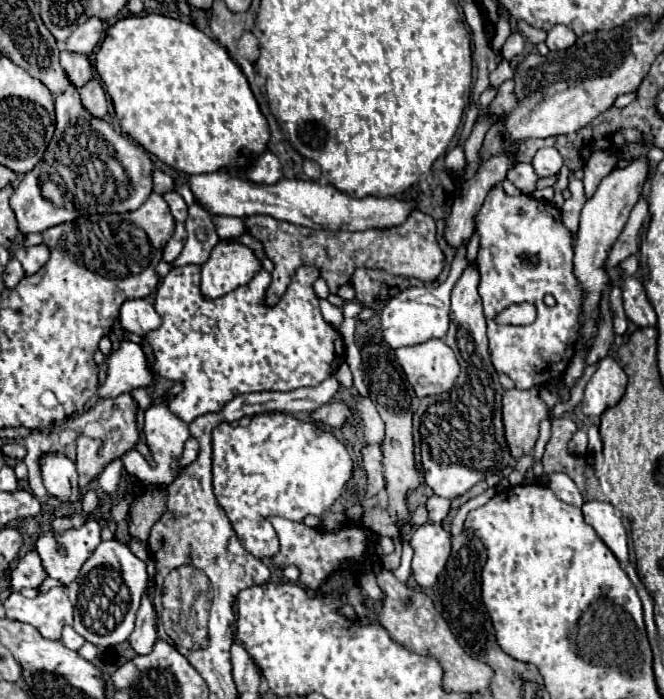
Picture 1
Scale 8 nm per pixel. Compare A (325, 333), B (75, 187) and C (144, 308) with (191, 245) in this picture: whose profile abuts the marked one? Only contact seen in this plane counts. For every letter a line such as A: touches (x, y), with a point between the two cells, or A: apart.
A: touches (187, 265)
B: apart
C: apart

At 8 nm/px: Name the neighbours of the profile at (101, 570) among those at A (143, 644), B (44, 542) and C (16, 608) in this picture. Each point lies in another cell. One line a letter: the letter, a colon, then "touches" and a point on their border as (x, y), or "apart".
A: touches (135, 614)
B: touches (84, 563)
C: touches (72, 604)

